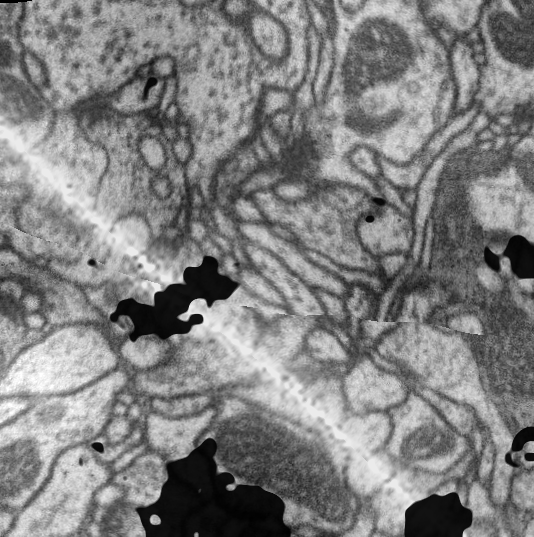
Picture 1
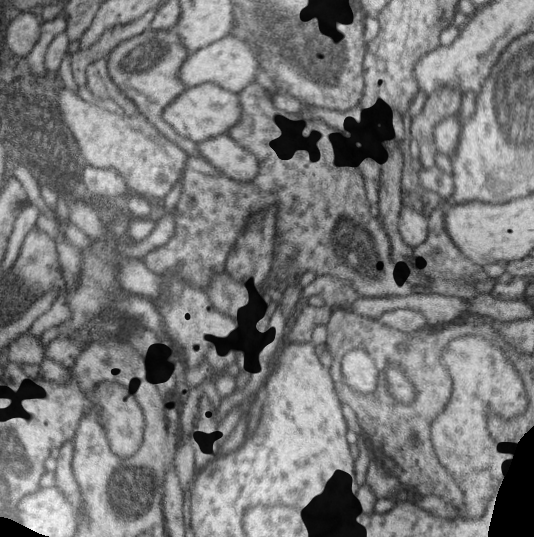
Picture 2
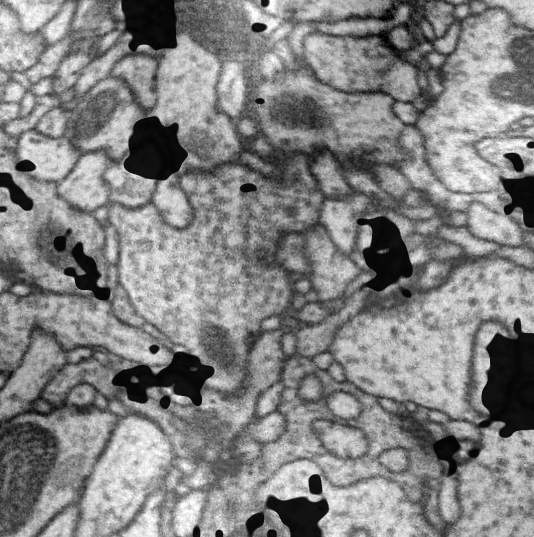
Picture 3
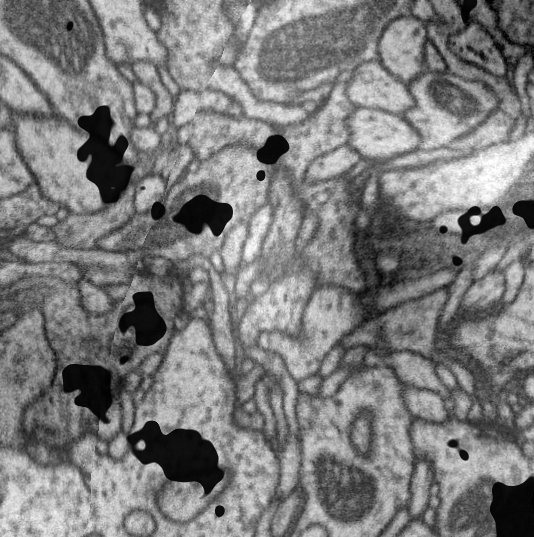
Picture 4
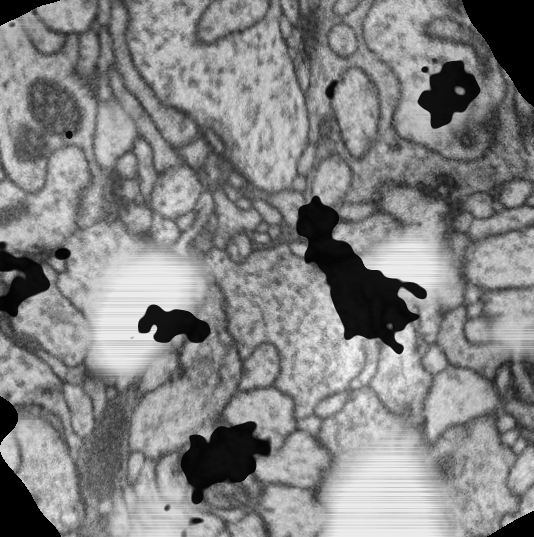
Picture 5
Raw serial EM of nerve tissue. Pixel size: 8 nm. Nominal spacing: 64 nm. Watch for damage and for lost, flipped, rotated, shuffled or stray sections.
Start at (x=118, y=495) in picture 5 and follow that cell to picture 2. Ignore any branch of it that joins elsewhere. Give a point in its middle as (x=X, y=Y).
(x=55, y=53)

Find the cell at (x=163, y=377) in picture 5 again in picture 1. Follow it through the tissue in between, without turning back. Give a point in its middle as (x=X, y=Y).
(x=469, y=326)

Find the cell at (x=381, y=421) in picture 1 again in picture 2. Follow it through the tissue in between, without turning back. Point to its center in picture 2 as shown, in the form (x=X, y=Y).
(x=226, y=62)

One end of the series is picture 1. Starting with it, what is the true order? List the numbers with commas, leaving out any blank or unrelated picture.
1, 4, 2, 3, 5

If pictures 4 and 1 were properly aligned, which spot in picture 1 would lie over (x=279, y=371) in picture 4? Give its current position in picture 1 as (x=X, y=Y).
(x=313, y=166)

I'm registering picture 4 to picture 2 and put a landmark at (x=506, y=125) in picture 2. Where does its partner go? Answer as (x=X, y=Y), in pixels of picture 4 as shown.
(x=82, y=59)

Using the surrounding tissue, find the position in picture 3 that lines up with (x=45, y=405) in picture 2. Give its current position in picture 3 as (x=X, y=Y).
(x=463, y=111)

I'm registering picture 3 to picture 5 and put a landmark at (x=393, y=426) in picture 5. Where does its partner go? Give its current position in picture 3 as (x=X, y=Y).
(x=58, y=294)

